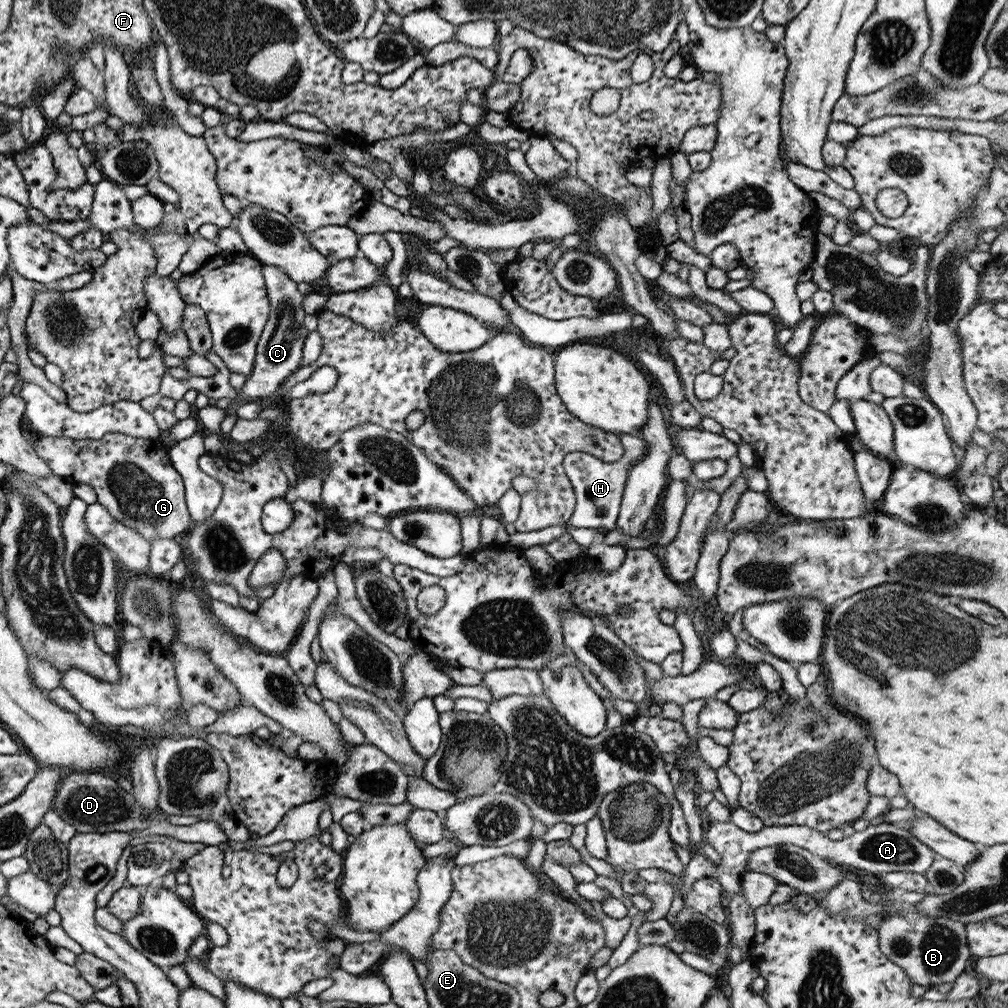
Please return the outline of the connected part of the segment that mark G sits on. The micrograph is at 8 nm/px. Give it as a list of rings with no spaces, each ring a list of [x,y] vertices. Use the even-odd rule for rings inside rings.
[[[107,432],[97,440],[73,440],[63,436],[38,437],[33,446],[37,458],[41,458],[53,474],[71,483],[83,482],[90,486],[95,492],[95,500],[107,509],[111,518],[127,528],[133,528],[147,543],[151,544],[157,538],[177,539],[189,529],[191,522],[185,506],[183,480],[171,466],[165,446],[157,439],[143,440],[125,436],[121,432]]]

